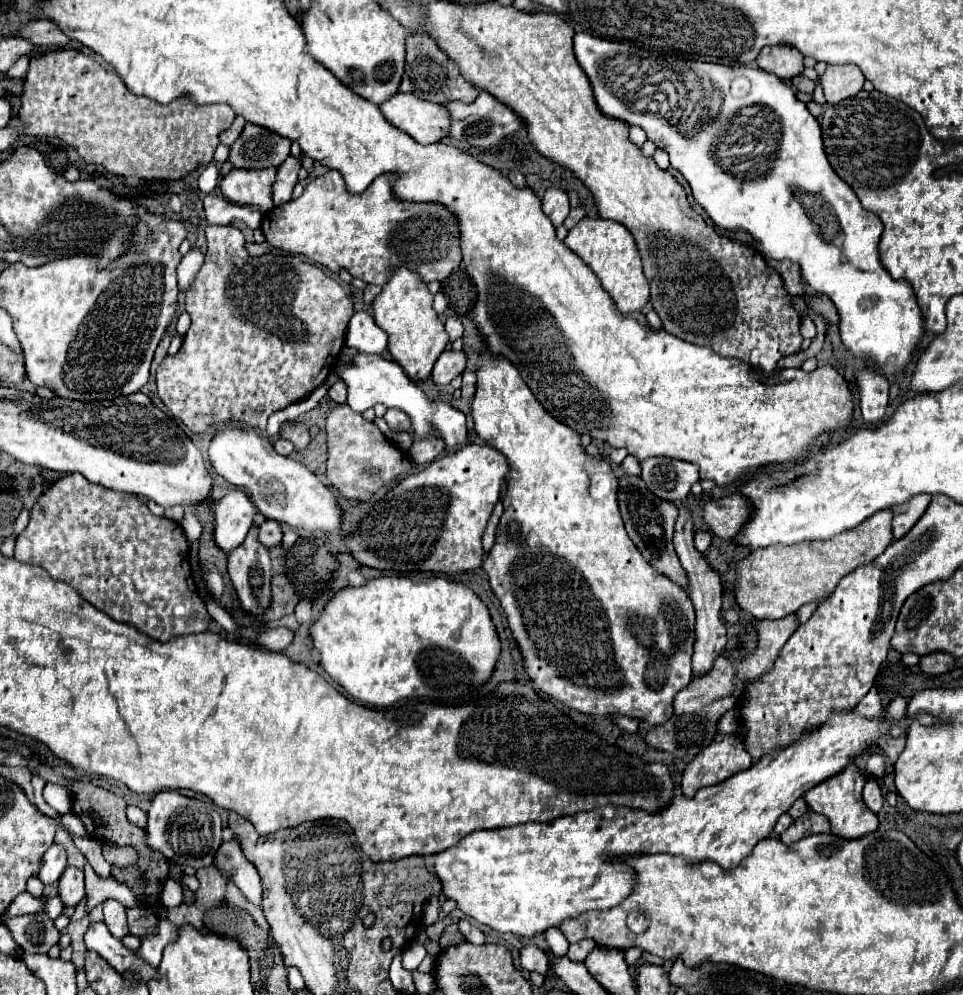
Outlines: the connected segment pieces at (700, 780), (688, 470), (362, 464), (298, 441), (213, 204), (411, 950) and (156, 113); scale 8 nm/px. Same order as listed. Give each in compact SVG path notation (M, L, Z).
M717 733L717 737L711 741L709 747L705 747L683 771L683 795L685 797L693 797L701 787L709 787L709 785L717 785L725 779L729 779L731 775L749 769L753 763L751 755L745 751L743 741L739 739L737 733Z
M649 457L641 463L643 481L651 491L667 501L681 501L687 497L691 485L699 481L699 469L695 463L671 459L671 457Z
M337 405L327 417L327 445L327 479L347 499L365 501L373 497L379 487L409 475L413 469L407 453L399 451L391 441L387 441L373 421L365 421L361 413L351 411L347 405Z
M295 421L285 423L279 435L285 437L285 439L289 439L289 441L293 441L295 443L295 449L305 449L307 443L311 441L307 427L303 423L295 423Z
M205 195L203 211L205 211L207 223L211 223L211 225L229 225L239 219L239 221L245 221L247 227L257 229L261 223L261 217L263 217L261 211L251 211L247 207L233 205L221 195Z
M419 943L409 945L403 953L403 967L407 971L415 971L419 967L419 963L425 959L425 955L427 955L427 949L423 945L419 945Z
M59 47L55 51L31 57L23 81L19 119L23 123L25 135L59 137L71 145L87 163L103 165L113 175L175 181L213 161L213 151L219 145L219 135L231 127L235 111L227 104L195 105L187 97L180 97L169 104L157 103L149 97L127 91L127 87L113 71L103 69L91 57L71 47Z

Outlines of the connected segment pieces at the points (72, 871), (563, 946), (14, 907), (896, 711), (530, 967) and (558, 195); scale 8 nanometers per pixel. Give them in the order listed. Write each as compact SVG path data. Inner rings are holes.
M67 867L59 879L59 897L65 907L75 907L85 897L83 871L75 867Z
M555 927L549 929L549 931L545 933L545 937L547 937L547 943L549 943L553 955L567 955L569 941L565 939L565 935L563 935L559 929L555 929Z
M25 891L11 903L5 915L11 917L11 915L29 915L29 913L33 913L33 895Z
M895 699L887 705L887 711L889 711L889 717L891 719L901 719L905 715L905 709L907 709L907 701L905 699Z
M525 945L521 949L521 967L525 971L537 971L545 975L549 971L549 955L537 945Z
M547 189L543 195L543 213L551 219L555 227L563 225L569 215L569 197L561 189Z

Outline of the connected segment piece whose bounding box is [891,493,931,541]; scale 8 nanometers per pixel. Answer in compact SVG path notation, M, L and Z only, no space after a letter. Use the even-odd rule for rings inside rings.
M927 493L923 495L915 495L913 499L901 503L901 505L893 505L891 507L891 513L893 513L893 541L905 537L911 527L921 519L921 515L925 513L925 509L929 507L929 501L931 497Z

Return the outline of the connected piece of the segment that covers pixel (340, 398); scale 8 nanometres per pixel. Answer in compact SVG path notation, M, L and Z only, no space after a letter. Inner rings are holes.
M337 381L335 385L329 387L329 393L327 395L329 395L329 399L333 403L345 403L345 399L347 399L347 387L341 381Z

